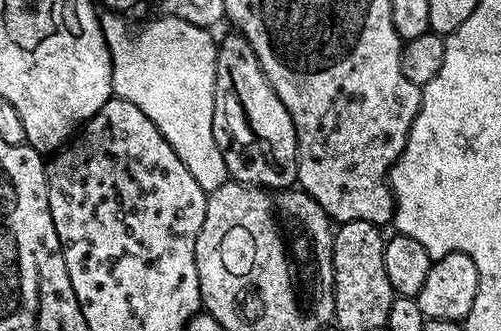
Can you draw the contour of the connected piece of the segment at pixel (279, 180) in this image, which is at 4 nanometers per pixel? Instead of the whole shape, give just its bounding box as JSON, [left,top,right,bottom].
[216,34,297,190]

